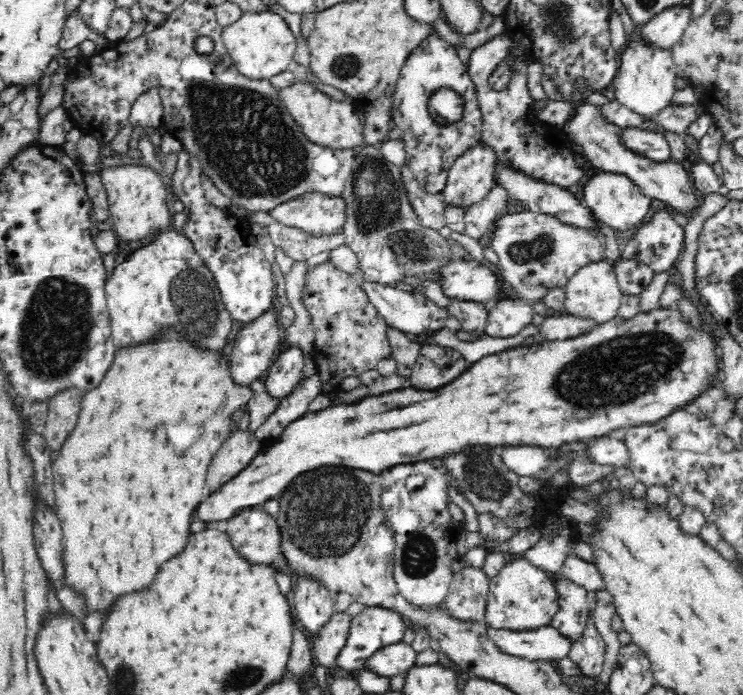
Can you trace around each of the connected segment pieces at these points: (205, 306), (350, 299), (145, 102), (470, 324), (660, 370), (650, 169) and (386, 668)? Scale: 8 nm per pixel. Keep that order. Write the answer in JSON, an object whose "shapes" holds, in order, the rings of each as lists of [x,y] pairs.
{"shapes":[[[[170,224],[168,228],[154,234],[144,246],[130,252],[128,258],[115,266],[106,279],[105,285],[112,323],[111,333],[114,344],[118,348],[126,348],[126,346],[140,344],[142,340],[148,340],[164,324],[182,328],[190,340],[198,340],[198,344],[206,346],[206,348],[218,350],[222,348],[223,350],[226,346],[226,338],[230,334],[233,319],[222,302],[214,274],[206,265],[205,260],[198,255],[194,243],[182,229],[176,230]]],[[[330,262],[315,266],[307,272],[302,299],[310,311],[314,325],[314,349],[311,356],[316,362],[317,374],[322,383],[322,394],[337,392],[344,378],[359,377],[366,371],[377,369],[380,360],[391,355],[391,347],[386,334],[388,324],[369,301],[359,283],[347,272],[336,269]]],[[[152,88],[141,94],[131,108],[129,119],[132,126],[161,127],[164,122],[164,107],[157,90]]],[[[450,297],[447,311],[460,320],[462,330],[475,334],[485,332],[489,313],[487,304]]],[[[673,307],[658,308],[648,314],[641,312],[628,320],[615,316],[580,336],[535,341],[529,346],[484,356],[462,377],[434,391],[408,387],[364,397],[355,403],[335,403],[319,412],[308,412],[288,424],[276,440],[264,445],[246,468],[199,502],[194,518],[222,527],[241,509],[276,498],[279,500],[295,484],[298,476],[318,470],[320,466],[338,464],[380,474],[396,464],[443,459],[474,446],[558,449],[570,442],[598,440],[612,430],[654,424],[708,390],[708,378],[719,371],[718,359],[719,352],[711,335],[688,324]]],[[[587,97],[570,105],[573,111],[558,130],[566,134],[568,141],[581,148],[582,155],[588,160],[591,168],[599,172],[628,176],[640,187],[644,195],[653,200],[661,200],[673,209],[673,212],[686,214],[692,208],[700,206],[702,202],[698,200],[700,195],[696,192],[693,180],[690,180],[690,175],[681,162],[673,160],[658,163],[629,149],[625,143],[625,136],[622,135],[622,127],[608,121],[602,113],[602,105],[592,104]]],[[[403,640],[390,643],[368,658],[368,669],[387,677],[404,674],[416,662],[416,654],[418,652]]]]}

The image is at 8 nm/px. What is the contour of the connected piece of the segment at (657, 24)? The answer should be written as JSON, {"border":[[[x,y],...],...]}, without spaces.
{"border":[[[678,3],[658,12],[650,22],[640,26],[646,40],[660,47],[672,47],[688,24],[693,20],[693,8],[690,3]]]}

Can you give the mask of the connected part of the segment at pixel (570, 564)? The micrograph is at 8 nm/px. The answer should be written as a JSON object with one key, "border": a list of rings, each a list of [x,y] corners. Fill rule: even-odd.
{"border":[[[574,554],[565,558],[559,574],[564,580],[569,580],[587,591],[603,588],[602,577],[596,565]]]}

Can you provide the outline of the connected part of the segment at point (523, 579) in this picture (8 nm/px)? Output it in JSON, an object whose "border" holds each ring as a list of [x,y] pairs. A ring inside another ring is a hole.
{"border":[[[518,555],[498,574],[490,577],[485,622],[488,628],[514,631],[534,631],[553,623],[561,607],[558,593],[558,573],[538,567],[524,555]]]}

